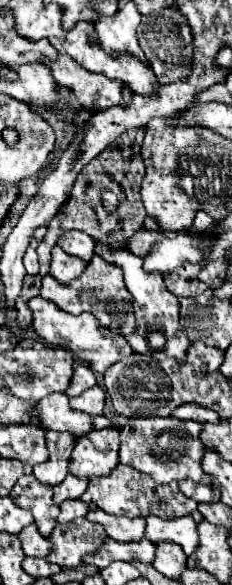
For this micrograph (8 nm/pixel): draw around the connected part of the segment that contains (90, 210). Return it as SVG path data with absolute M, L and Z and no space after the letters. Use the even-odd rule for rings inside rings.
M128 130L128 132L120 134L120 138L116 138L116 142L112 142L112 146L108 146L104 152L100 152L78 174L70 198L62 204L62 210L48 222L48 234L44 236L44 240L40 242L40 246L36 250L38 260L40 260L40 274L24 278L22 292L16 300L18 322L20 322L22 328L28 328L30 322L32 322L32 312L28 310L28 300L38 296L40 280L44 278L44 274L48 274L50 250L56 244L56 238L64 230L70 230L70 228L84 230L94 240L112 244L112 242L126 242L136 230L140 230L140 226L144 226L146 210L144 210L142 198L140 198L140 182L144 178L144 162L142 162L142 154L140 154L142 140L144 140L144 132L140 132L140 130ZM104 192L114 192L118 196L118 208L112 214L108 214L104 204L102 204L102 194Z

